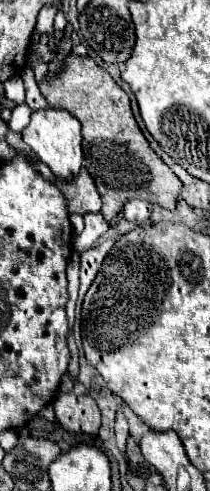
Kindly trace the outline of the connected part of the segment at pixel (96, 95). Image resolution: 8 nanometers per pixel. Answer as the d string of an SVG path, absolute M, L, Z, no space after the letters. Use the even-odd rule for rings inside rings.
M70 53L62 71L46 75L40 83L40 91L50 107L64 109L82 123L84 167L96 181L102 197L102 215L108 221L114 219L130 199L144 199L170 211L178 207L182 181L152 151L132 115L128 95L114 83L108 71L96 65L94 59Z

